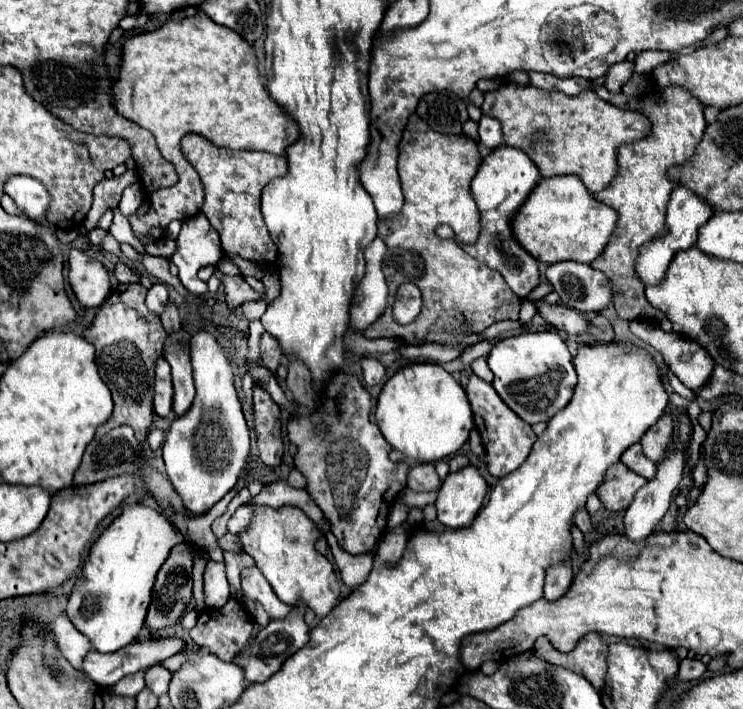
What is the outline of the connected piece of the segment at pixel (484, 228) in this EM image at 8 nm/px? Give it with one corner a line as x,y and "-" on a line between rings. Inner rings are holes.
501,144
497,150
491,150
491,154
487,154
481,160
479,170
471,182
471,194
481,212
481,232
477,242
469,246
467,252
473,258
485,262
489,268
499,270
505,282
509,284
509,288
519,298
529,296
529,292
539,286
539,270
537,270
539,262
531,254
527,254
513,238
511,218
517,212
517,208
525,202
529,192
537,186
539,180
541,174
537,166
529,160
527,154
523,154
523,150

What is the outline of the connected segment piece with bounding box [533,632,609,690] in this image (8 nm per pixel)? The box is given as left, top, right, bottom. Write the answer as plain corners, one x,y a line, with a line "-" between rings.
591,632
587,636
583,636
579,640
579,644
575,646
575,650
561,654
557,652
551,642
547,638
537,638
535,642
535,656
539,656
541,660
547,660
555,666
567,668
571,672
579,672
583,678
587,678
597,690
603,686
605,682
605,674
607,674
607,654
609,654
609,646
607,642

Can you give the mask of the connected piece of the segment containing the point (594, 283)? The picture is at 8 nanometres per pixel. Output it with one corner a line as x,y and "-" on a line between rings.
557,262
547,268
547,280
557,290
561,304
579,312
601,312
613,300
613,290
603,272
581,262

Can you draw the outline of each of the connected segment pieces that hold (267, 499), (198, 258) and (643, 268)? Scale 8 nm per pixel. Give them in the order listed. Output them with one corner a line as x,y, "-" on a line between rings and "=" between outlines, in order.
277,480
273,484
263,486
259,496
253,498
253,504
263,504
263,506
271,506
271,508
281,508
287,504
297,506
313,520
313,524
323,534
329,530
329,522
325,520
323,512
317,508
317,504
309,498
309,494
305,490
297,490
297,488
289,486
285,480
=
197,214
183,222
179,236
175,238
175,252
171,262
179,268
179,280
183,288
195,296
207,292
207,284
197,278
199,268
217,264
223,258
219,234
203,214
=
675,186
667,204
667,216
665,216
667,232
663,236
655,236
655,240
639,248
639,260
635,262
635,272
639,272
639,280
643,280
645,286
661,284
675,252
691,248
697,242
697,230
699,226
703,226
703,222
709,220
711,214
713,214
713,208
705,200
701,200
695,192
689,192
683,186

